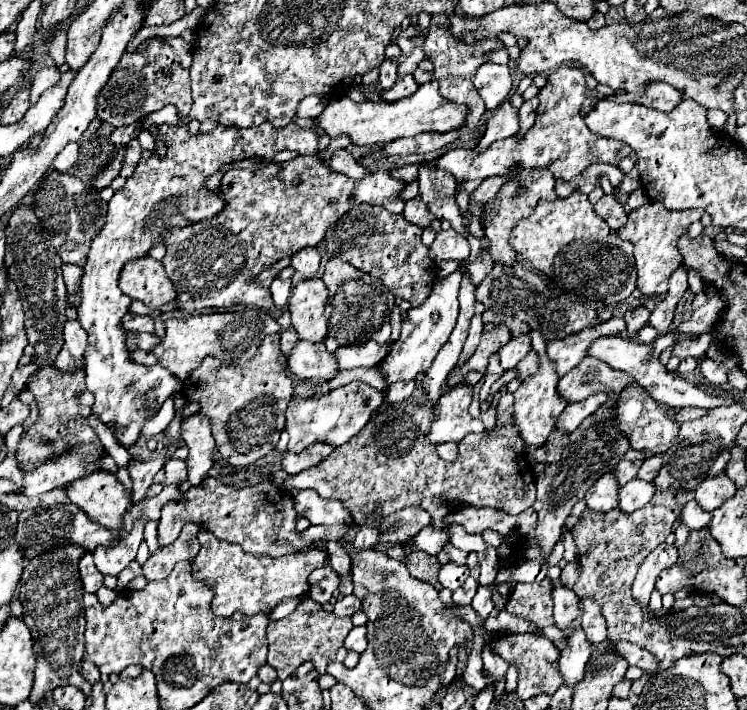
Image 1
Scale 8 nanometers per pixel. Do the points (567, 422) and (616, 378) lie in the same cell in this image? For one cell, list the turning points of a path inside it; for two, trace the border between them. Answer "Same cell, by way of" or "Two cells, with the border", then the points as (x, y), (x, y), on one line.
Two cells, with the border (569, 404), (582, 402), (588, 399), (590, 395), (594, 395), (595, 393), (599, 391), (604, 391), (605, 389), (609, 390), (610, 392)

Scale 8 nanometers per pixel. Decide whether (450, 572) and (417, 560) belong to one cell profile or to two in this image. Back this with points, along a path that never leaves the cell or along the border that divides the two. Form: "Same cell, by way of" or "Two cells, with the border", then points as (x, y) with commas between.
Two cells, with the border (441, 565), (438, 580), (439, 583), (441, 583), (442, 588)

